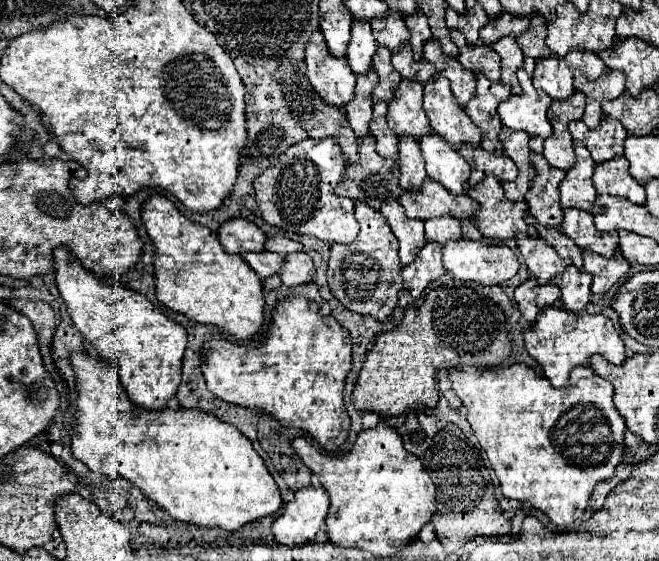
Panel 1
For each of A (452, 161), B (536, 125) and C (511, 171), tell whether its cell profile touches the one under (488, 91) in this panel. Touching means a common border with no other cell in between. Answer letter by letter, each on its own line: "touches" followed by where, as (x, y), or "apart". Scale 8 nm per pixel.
A: apart
B: touches (497, 110)
C: touches (491, 153)

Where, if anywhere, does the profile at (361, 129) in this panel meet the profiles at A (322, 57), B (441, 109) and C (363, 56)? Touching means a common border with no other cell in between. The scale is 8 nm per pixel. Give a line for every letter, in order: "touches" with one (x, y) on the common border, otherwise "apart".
A: touches (354, 92)
B: apart
C: touches (365, 73)

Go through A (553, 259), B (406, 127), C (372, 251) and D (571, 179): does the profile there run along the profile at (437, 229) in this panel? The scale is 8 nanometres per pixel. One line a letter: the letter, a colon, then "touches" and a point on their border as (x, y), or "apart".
A: apart
B: apart
C: apart
D: apart

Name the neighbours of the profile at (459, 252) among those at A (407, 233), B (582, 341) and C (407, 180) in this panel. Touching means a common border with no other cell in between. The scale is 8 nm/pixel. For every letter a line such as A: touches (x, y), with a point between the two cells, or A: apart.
A: apart
B: apart
C: apart

